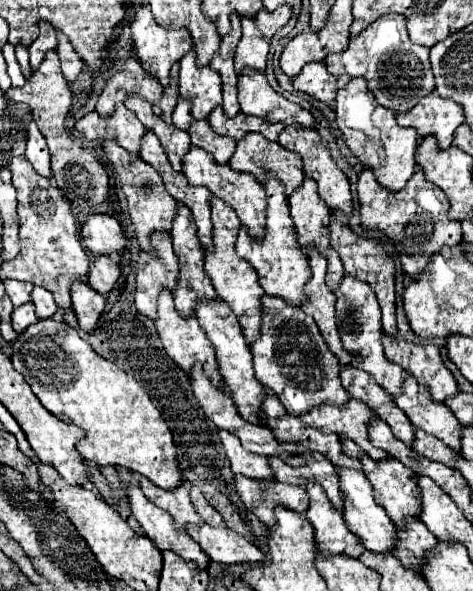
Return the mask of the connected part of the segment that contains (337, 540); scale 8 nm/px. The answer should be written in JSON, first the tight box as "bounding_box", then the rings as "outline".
{"bounding_box":[306,480,364,558],"outline":[[[314,480],[306,482],[306,492],[308,492],[308,498],[310,498],[310,504],[306,508],[306,518],[310,520],[310,524],[314,526],[316,530],[316,544],[318,548],[322,548],[322,552],[326,554],[348,554],[348,556],[354,556],[358,558],[362,552],[364,552],[364,546],[360,544],[358,536],[354,536],[348,528],[346,528],[346,522],[342,520],[342,514],[332,506],[332,502],[328,500],[326,492],[322,492],[322,486]]]}

